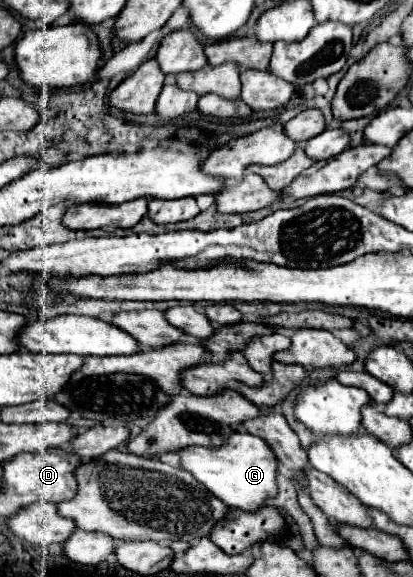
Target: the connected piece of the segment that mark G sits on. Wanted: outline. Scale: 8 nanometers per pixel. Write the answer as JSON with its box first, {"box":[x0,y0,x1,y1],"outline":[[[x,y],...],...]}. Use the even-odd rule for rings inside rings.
{"box":[178,431,278,511],"outline":[[[236,431],[228,437],[226,445],[220,449],[208,449],[208,447],[188,447],[178,451],[182,457],[182,469],[190,471],[200,483],[204,483],[216,497],[220,497],[230,509],[242,509],[242,511],[258,511],[266,503],[266,499],[276,497],[278,485],[276,485],[276,471],[278,471],[278,459],[272,451],[272,447],[246,431]]]}

